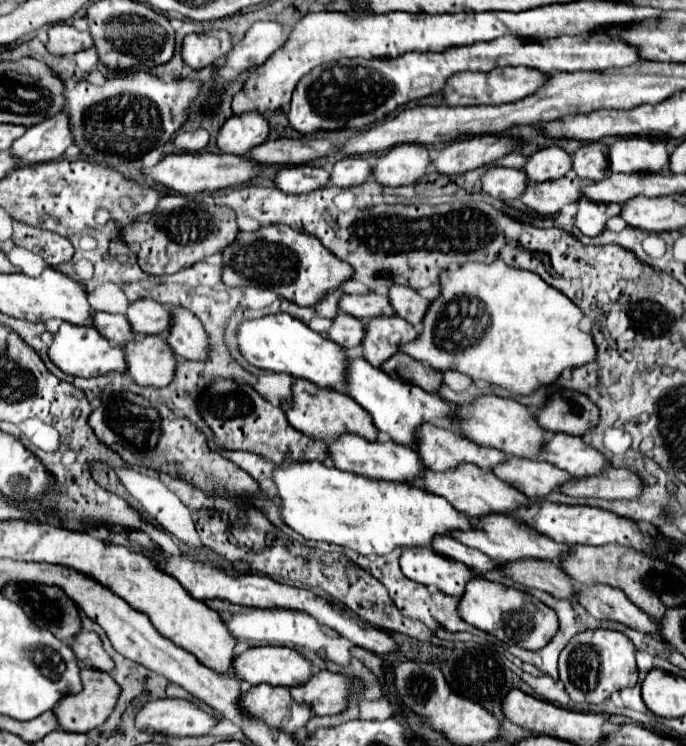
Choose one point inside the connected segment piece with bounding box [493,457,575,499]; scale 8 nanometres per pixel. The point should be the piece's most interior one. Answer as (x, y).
(536, 479)

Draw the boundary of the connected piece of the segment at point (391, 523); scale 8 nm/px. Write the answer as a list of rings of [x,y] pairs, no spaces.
[[[285,459],[273,471],[273,481],[281,497],[281,515],[285,523],[299,535],[311,541],[327,541],[341,547],[349,547],[361,555],[377,557],[387,555],[397,547],[423,547],[431,545],[433,537],[451,535],[453,531],[469,531],[473,527],[471,519],[457,511],[447,499],[433,495],[417,485],[373,481],[349,471],[341,471],[333,465],[321,465],[319,461],[289,461]]]

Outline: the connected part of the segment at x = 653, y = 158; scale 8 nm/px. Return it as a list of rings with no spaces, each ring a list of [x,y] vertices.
[[[643,137],[617,139],[609,149],[609,167],[613,173],[659,173],[669,165],[665,141]]]

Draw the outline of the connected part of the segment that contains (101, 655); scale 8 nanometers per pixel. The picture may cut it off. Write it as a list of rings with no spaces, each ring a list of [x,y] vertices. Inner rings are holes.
[[[81,631],[77,637],[73,637],[71,649],[73,649],[77,663],[81,667],[91,667],[91,669],[99,669],[99,671],[111,671],[113,669],[113,661],[105,653],[103,643],[101,643],[97,633]]]

